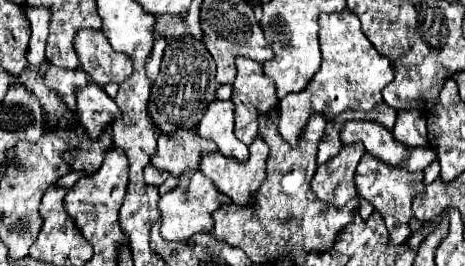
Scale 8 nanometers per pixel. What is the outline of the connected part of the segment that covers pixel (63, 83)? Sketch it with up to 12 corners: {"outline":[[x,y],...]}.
{"outline":[[47,65],[45,85],[75,113],[75,87],[89,83],[83,69]]}

